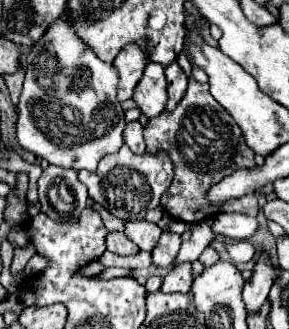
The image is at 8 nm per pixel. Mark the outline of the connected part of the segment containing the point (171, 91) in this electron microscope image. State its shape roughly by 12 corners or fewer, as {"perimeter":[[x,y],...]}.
{"perimeter":[[174,61],[166,67],[168,103],[174,111],[186,93],[188,77]]}

